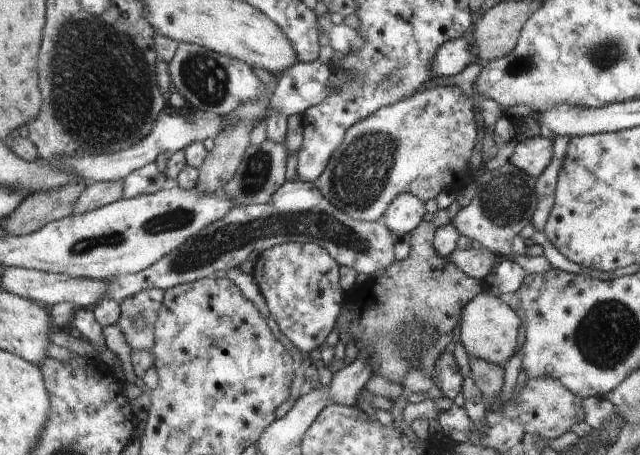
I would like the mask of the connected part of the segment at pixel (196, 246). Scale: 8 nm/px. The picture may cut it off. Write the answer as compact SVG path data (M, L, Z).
M298 179L285 181L277 194L264 205L234 206L222 219L206 225L194 237L188 237L180 247L168 251L156 263L139 273L121 274L110 278L106 299L120 304L142 291L159 288L164 291L201 278L223 275L248 260L253 251L264 251L286 242L316 243L329 252L337 264L350 267L358 274L373 276L375 271L392 265L396 238L379 222L350 219L346 213L332 207L322 195L316 183L304 183Z

